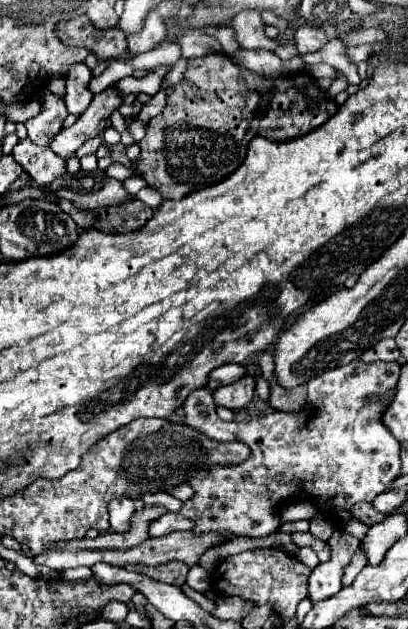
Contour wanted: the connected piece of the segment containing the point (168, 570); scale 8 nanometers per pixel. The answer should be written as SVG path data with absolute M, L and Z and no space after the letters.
M169 562L163 566L131 566L129 570L133 572L143 572L145 576L149 576L151 580L157 582L165 582L165 584L173 584L173 586L183 586L189 566L181 564L181 562Z

